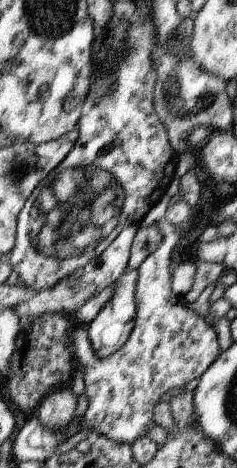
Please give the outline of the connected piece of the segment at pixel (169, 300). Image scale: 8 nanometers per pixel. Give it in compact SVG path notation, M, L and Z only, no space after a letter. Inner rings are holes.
M162 211L156 213L154 219L158 219L159 230L164 238L161 245L150 253L137 269L139 276L135 291L136 319L128 341L110 357L99 359L95 356L88 339L86 325L78 324L71 333L73 337L71 347L77 355L79 365L83 366L83 392L88 398L88 406L81 419L80 427L96 431L98 435L106 436L122 445L132 445L139 438L146 436L146 431L152 427L152 421L154 421L152 419L154 407L164 393L172 391L174 387L188 385L188 381L194 384L221 355L218 337L212 324L196 314L188 307L183 296L173 290L170 263L172 263L172 251L180 245L180 239L182 239L181 227L173 226L165 215L162 215Z

